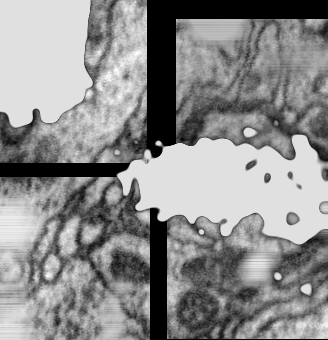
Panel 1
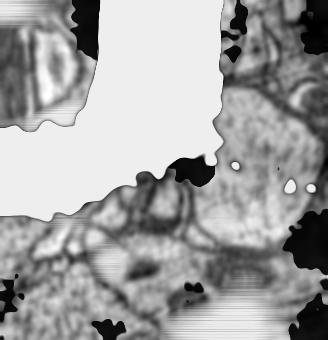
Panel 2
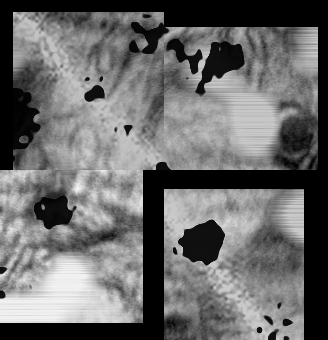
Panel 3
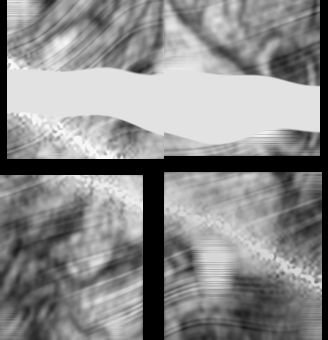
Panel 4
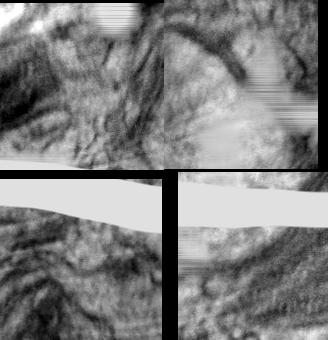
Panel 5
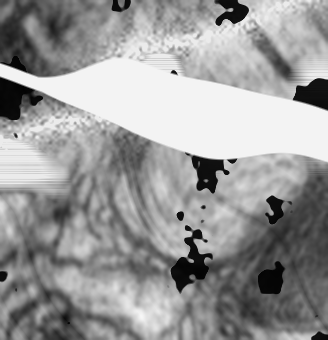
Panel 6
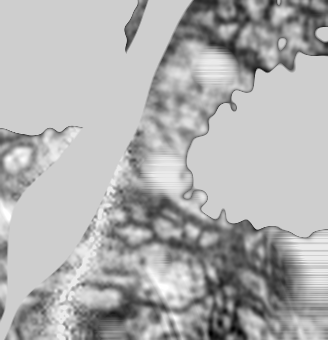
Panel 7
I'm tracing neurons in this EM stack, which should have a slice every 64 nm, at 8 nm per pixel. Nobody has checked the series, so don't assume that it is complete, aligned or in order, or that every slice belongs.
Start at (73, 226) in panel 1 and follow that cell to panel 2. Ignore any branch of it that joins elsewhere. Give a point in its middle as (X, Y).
(75, 249)

